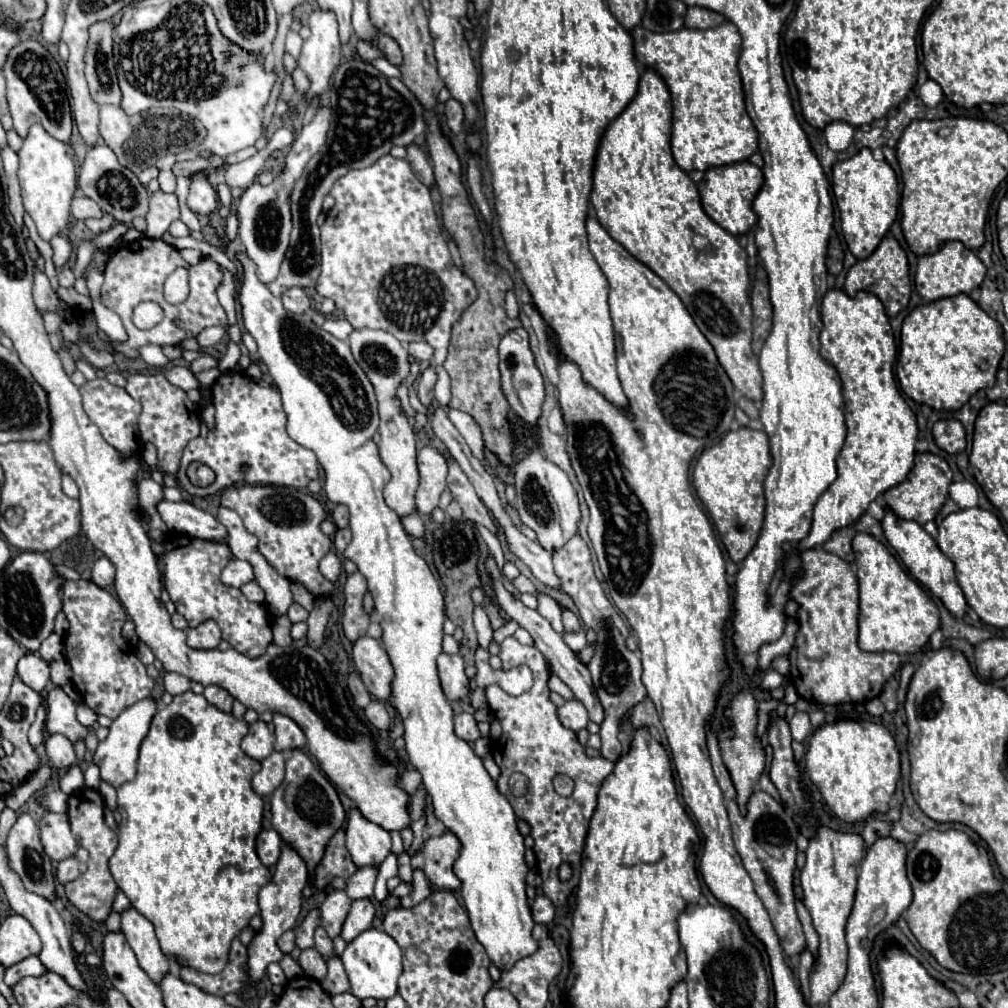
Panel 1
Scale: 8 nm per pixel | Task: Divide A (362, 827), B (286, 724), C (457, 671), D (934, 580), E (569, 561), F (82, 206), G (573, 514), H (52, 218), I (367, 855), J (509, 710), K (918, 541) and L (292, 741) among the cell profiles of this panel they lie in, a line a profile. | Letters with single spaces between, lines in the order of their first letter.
A I
B L
C
D K
E
F
G
H
J

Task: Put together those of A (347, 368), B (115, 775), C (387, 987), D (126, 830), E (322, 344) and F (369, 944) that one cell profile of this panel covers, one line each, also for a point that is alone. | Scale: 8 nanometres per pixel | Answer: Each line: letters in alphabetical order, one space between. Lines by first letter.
A E
B
C F
D

